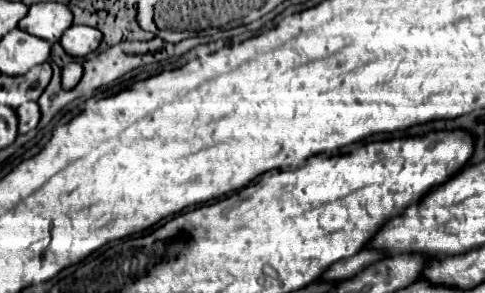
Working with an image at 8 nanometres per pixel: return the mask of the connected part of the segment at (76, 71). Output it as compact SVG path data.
M70 62L62 68L62 88L72 90L82 78L82 64L80 62Z

